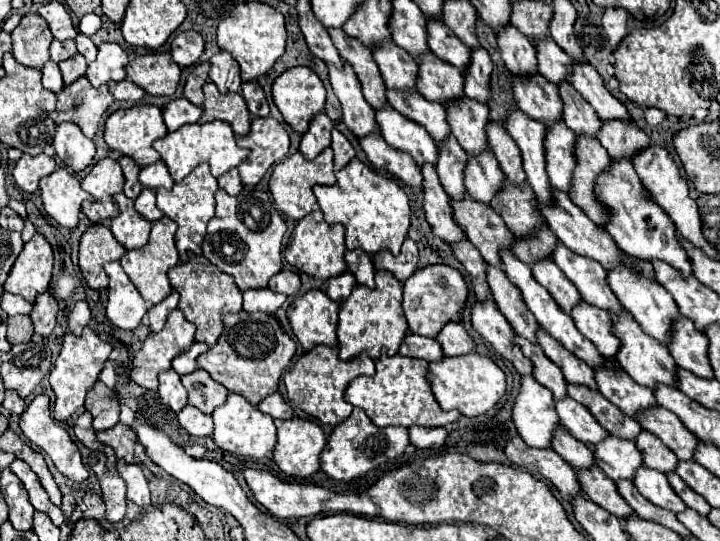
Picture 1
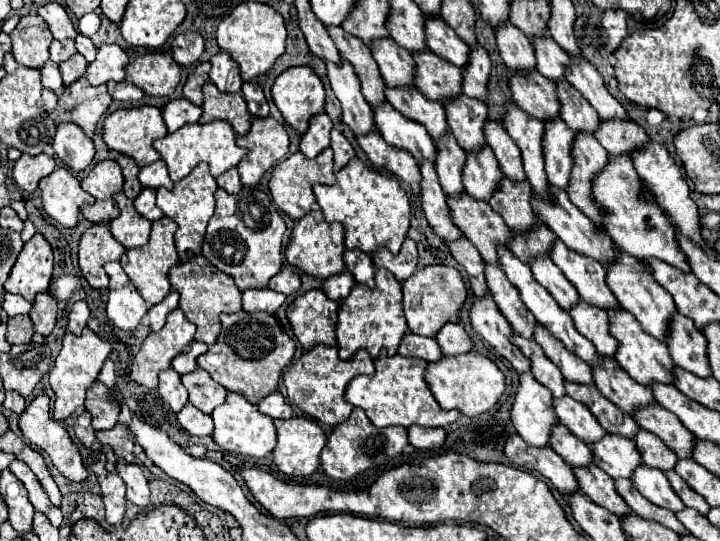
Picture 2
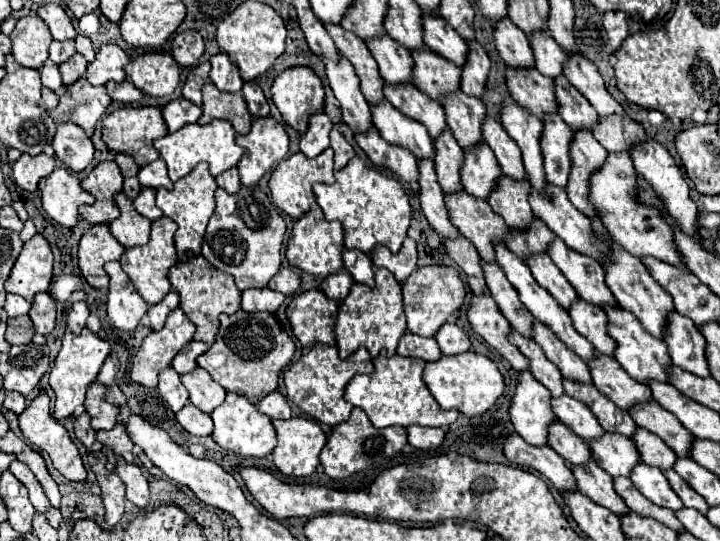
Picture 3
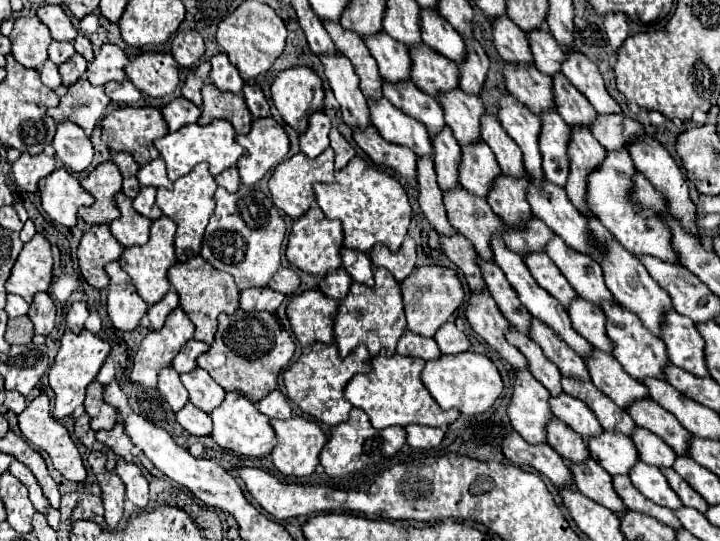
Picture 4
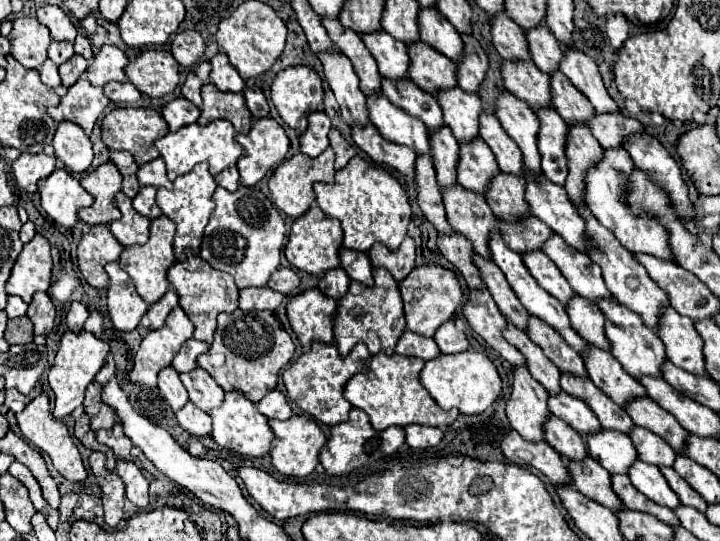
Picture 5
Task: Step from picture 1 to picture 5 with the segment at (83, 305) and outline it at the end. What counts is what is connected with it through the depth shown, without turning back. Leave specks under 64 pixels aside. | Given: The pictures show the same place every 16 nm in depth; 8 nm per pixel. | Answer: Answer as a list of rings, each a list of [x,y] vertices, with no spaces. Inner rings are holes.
[[[72,302],[72,304],[70,304],[70,310],[68,310],[68,314],[66,314],[66,326],[68,326],[72,332],[78,334],[78,332],[82,330],[86,318],[88,318],[88,308],[86,308],[86,304],[84,304],[84,302]]]

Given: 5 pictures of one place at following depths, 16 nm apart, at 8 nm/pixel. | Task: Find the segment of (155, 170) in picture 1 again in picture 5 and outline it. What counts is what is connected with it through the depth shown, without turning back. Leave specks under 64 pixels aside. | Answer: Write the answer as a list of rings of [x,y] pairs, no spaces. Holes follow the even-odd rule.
[[[156,158],[144,166],[138,168],[138,180],[142,186],[164,186],[172,188],[172,182],[166,176],[166,164],[162,158]]]

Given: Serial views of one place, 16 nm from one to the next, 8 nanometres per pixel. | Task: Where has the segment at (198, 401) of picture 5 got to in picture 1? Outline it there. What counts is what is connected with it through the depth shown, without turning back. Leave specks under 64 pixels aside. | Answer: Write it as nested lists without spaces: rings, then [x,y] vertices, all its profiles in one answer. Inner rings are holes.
[[[202,368],[182,376],[182,384],[188,390],[188,404],[196,406],[204,414],[212,414],[218,406],[226,402],[228,390],[222,384],[214,382],[210,374]]]

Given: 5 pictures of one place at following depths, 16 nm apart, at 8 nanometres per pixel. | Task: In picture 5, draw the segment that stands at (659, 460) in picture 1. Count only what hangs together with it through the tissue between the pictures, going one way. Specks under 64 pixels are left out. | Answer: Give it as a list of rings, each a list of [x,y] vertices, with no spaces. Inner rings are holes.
[[[636,426],[630,432],[630,438],[638,450],[638,458],[646,464],[654,466],[672,466],[676,460],[676,452],[656,434],[652,434],[646,428]]]

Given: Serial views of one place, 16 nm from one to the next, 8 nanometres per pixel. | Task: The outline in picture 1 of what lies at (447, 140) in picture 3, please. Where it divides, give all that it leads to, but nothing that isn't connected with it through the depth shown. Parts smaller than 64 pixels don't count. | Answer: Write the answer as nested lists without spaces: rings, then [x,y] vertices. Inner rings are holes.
[[[454,136],[438,144],[438,148],[440,158],[436,164],[436,172],[440,176],[440,182],[454,200],[464,200],[464,196],[468,196],[464,188],[464,168],[468,164],[468,154],[464,152],[464,148],[460,148],[460,144],[456,144]]]

